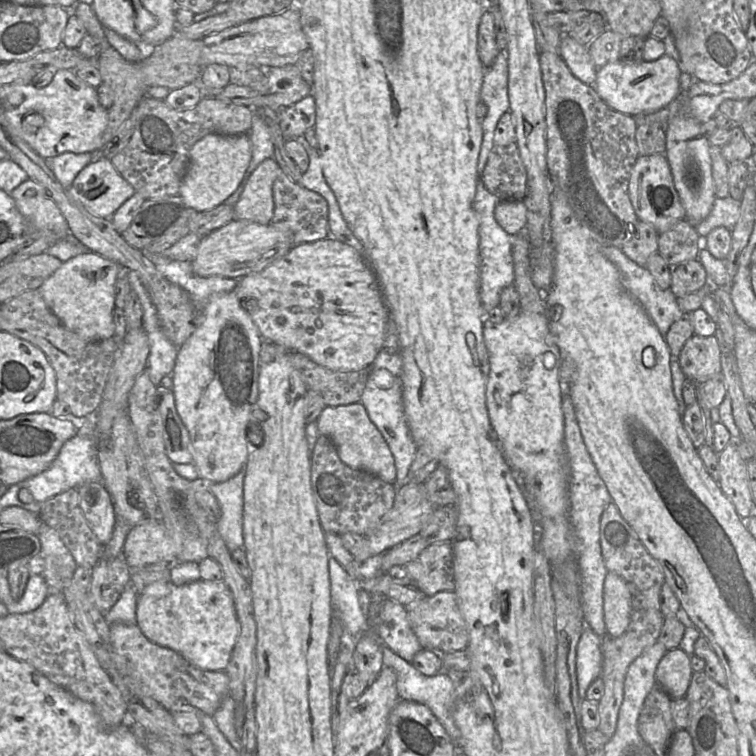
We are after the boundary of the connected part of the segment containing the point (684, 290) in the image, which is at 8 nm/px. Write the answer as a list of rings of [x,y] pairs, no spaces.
[[[690,260],[671,267],[672,282],[670,291],[682,298],[706,286],[706,272],[698,260]]]

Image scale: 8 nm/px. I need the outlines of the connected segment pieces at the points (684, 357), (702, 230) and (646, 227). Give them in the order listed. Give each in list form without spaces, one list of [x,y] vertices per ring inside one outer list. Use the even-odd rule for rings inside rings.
[[[693,335],[676,360],[687,381],[696,384],[721,374],[721,349],[716,336]]]
[[[731,197],[716,198],[708,216],[698,225],[694,226],[701,238],[707,236],[717,227],[732,229],[740,215],[741,201]]]
[[[639,220],[634,235],[620,250],[629,259],[645,268],[648,258],[658,253],[658,235],[652,225]]]

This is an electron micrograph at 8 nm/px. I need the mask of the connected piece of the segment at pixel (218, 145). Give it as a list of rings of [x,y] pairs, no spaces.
[[[208,134],[190,150],[189,164],[182,180],[179,196],[194,212],[211,210],[230,197],[241,183],[249,166],[252,144],[249,134]]]

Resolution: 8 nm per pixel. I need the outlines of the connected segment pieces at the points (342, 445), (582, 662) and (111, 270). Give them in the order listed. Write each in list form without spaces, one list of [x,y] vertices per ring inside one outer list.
[[[361,402],[326,406],[316,422],[319,435],[328,437],[332,441],[344,464],[355,470],[369,472],[387,483],[394,484],[396,467],[393,454]]]
[[[585,626],[576,648],[576,676],[581,699],[586,699],[590,684],[601,677],[602,673],[602,637]]]
[[[85,252],[63,262],[37,289],[63,325],[85,340],[109,339],[115,332],[115,283],[123,267],[96,253]]]

